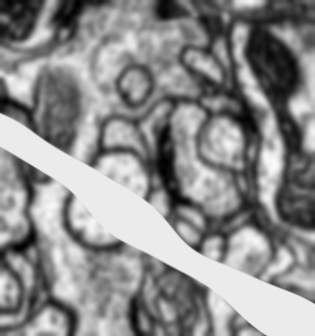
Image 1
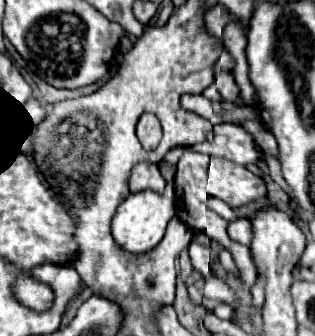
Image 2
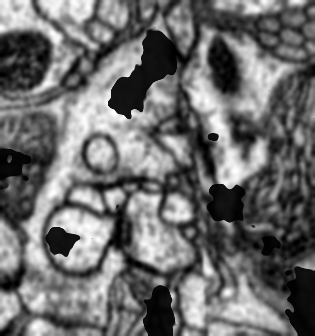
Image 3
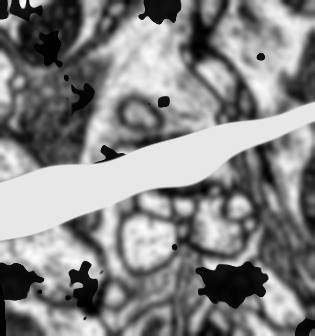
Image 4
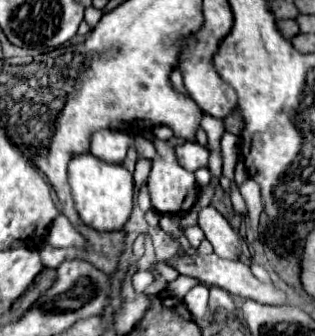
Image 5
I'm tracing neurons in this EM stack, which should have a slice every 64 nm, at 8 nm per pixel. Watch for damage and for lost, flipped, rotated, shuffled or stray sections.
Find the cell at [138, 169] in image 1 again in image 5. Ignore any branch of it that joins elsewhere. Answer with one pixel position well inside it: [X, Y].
[103, 196]

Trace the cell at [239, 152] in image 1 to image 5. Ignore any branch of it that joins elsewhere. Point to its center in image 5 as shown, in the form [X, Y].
[193, 157]

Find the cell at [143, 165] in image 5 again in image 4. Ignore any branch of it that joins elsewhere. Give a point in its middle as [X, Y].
[185, 224]

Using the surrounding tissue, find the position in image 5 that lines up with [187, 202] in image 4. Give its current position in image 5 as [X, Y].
[140, 141]

